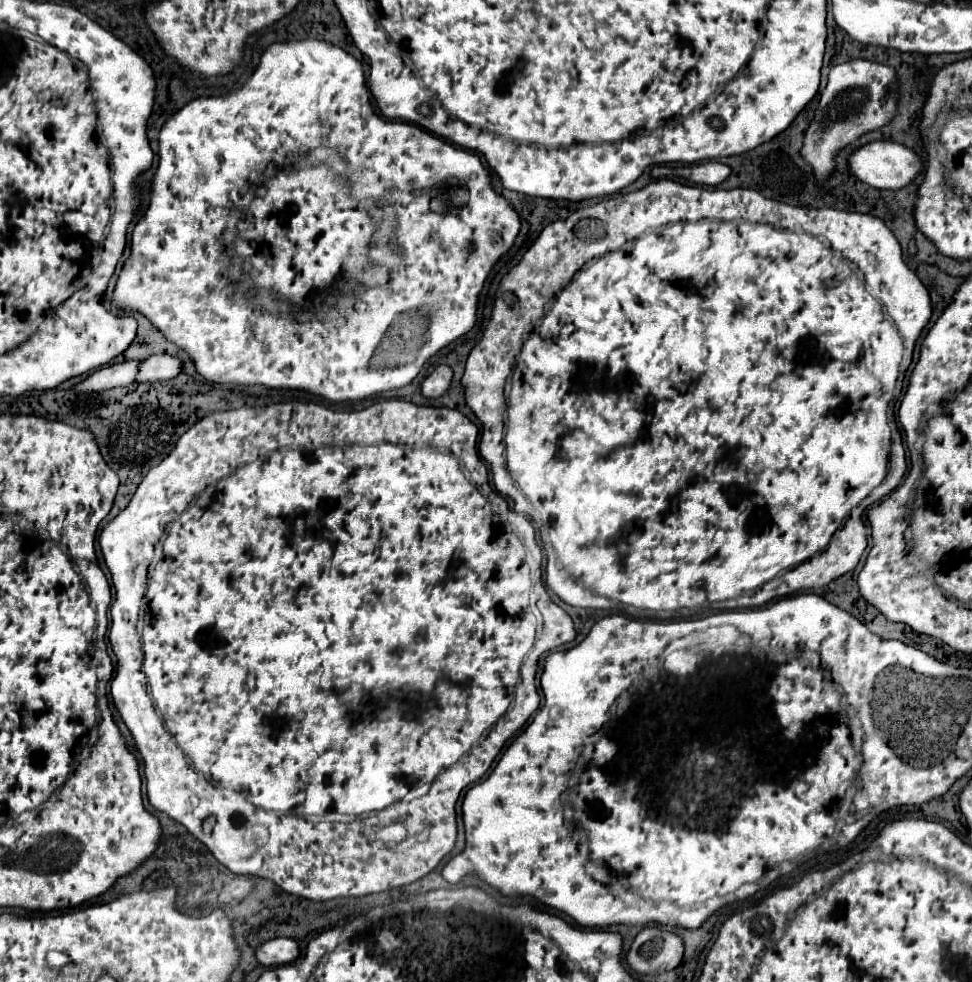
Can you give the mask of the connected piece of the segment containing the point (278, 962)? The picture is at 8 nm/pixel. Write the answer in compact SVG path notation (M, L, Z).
M273 938L265 944L261 944L255 952L257 960L263 966L283 966L283 964L291 964L299 958L301 950L299 950L299 942L293 938Z

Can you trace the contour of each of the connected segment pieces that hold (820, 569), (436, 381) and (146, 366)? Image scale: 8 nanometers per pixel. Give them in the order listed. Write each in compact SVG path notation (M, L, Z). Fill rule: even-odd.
M665 178L665 180L657 180L657 182L651 182L651 184L649 184L649 186L645 186L645 188L643 188L643 190L637 190L637 192L631 192L631 194L625 194L625 196L615 196L615 198L609 198L609 200L601 200L601 202L599 202L599 204L595 204L595 206L589 206L589 208L583 208L583 210L577 210L577 212L573 212L573 214L571 214L571 216L569 216L569 218L565 218L565 220L557 220L557 222L553 222L553 224L547 224L547 226L545 226L545 228L543 228L543 232L541 232L541 234L539 234L539 238L537 238L537 240L535 240L535 244L533 244L533 246L531 246L531 248L529 248L529 252L527 252L527 254L525 254L525 256L523 256L523 260L521 260L521 264L519 264L519 266L517 266L517 268L513 268L513 270L511 270L511 272L509 272L509 274L507 274L507 276L505 276L505 278L503 278L503 280L501 280L501 290L499 290L499 294L497 294L497 300L495 300L495 306L493 306L493 316L491 316L491 322L489 322L489 326L487 326L487 330L485 330L485 334L483 334L483 338L481 338L481 342L479 342L479 344L477 344L477 346L475 346L475 348L473 348L473 350L471 350L471 352L469 352L469 356L467 356L467 368L465 368L465 374L463 374L463 378L461 378L461 384L463 384L463 386L465 386L465 400L467 400L467 406L469 406L469 408L471 408L471 410L473 410L473 414L475 414L475 416L477 416L477 418L479 418L479 422L481 422L481 424L483 424L483 436L481 436L481 444L479 444L479 452L481 452L481 456L483 456L483 458L485 458L485 460L487 460L487 462L489 462L489 464L491 464L491 470L493 470L493 484L495 484L495 488L497 488L497 490L499 490L499 492L501 492L501 494L503 494L503 496L507 496L507 498L511 498L511 500L513 500L513 504L515 504L515 506L513 506L513 508L515 508L515 512L519 512L519 514L521 514L521 513L523 513L523 514L525 514L525 515L526 515L526 516L528 516L528 517L529 517L529 518L531 518L531 514L532 514L532 517L533 517L533 518L532 518L532 520L533 520L533 521L534 521L534 524L535 524L535 525L536 525L536 526L538 526L538 529L537 529L537 531L538 531L538 533L539 533L539 535L540 535L540 539L541 539L541 544L542 544L542 546L543 546L543 548L544 548L544 550L545 550L545 553L546 553L546 556L547 556L547 565L546 565L546 569L545 569L545 576L546 576L546 579L545 579L545 583L546 583L546 585L547 585L547 587L548 587L548 588L551 588L551 590L553 590L553 592L555 592L555 594L557 594L557 596L559 596L559 598L561 598L561 600L563 600L563 602L567 602L567 604L571 604L571 606L581 606L581 608L595 608L595 610L621 610L621 612L625 612L625 614L629 614L629 616L633 616L633 618L653 618L653 616L661 616L661 614L655 614L655 612L647 612L647 610L677 610L677 608L693 608L693 606L707 606L707 604L711 604L711 602L717 602L717 600L729 600L729 598L735 598L735 600L729 600L729 602L725 602L725 608L733 608L733 610L735 610L735 608L757 608L757 606L763 606L763 604L767 604L767 602L771 602L771 600L773 600L773 598L781 598L781 596L789 596L789 594L793 594L793 592L799 592L799 590L809 590L809 588L823 588L823 586L827 586L827 584L829 584L829 582L831 582L831 580L835 580L835 578L839 578L839 576L843 576L843 574L847 574L847 572L849 572L849 570L853 570L853 568L855 568L855 566L857 566L857 564L859 564L859 558L861 558L861 554L863 554L863 552L865 552L865 548L867 548L867 528L865 528L865 524L863 524L863 520L861 520L861 516L863 516L863 512L865 512L865 508L869 508L869 506L871 506L871 504L875 504L875 502L879 502L879 500L881 500L881 498L883 498L883 496L887 496L887 494L889 494L889 492L891 492L891 490L895 490L895 488L897 488L897 486L899 486L899 482L901 482L901 480L903 480L903 476L905 476L905 470L907 470L907 462L905 462L905 448L903 448L903 440L901 440L901 432L899 432L899 430L897 430L897 428L893 428L893 446L891 446L891 428L889 428L889 418L887 418L887 410L889 410L889 402L890 402L890 403L891 403L891 402L892 402L892 401L891 401L891 400L893 400L893 390L894 390L894 399L895 399L895 398L896 398L896 397L897 397L897 396L898 396L898 393L899 393L899 392L901 392L901 391L895 391L895 387L896 387L896 383L897 383L897 381L898 381L898 379L899 379L899 380L900 380L900 381L903 381L903 382L904 382L904 379L905 379L905 377L906 377L906 375L907 375L907 373L908 373L908 369L909 369L909 366L910 366L910 364L911 364L911 362L912 362L912 356L913 356L913 346L915 346L915 342L917 342L917 338L919 338L919 336L921 336L921 330L923 330L923 328L925 328L925 326L927 326L927 322L929 322L929 318L931 318L931 300L929 300L929 292L927 292L927 288L925 288L925 286L923 286L923 282L921 282L921 280L919 280L919 276L917 276L917 274L915 274L915 272L913 272L913 270L911 270L911 268L909 268L909 266L907 266L907 264L905 264L905 260L903 260L903 252L901 252L901 246L899 246L899 242L897 242L897 238L895 238L895 236L893 236L893 232L891 232L891 230L889 230L889 228L887 228L887 226L885 226L885 222L883 222L883 220L881 220L881 219L879 219L879 218L877 218L877 217L874 217L874 216L872 216L872 215L870 215L870 214L861 214L861 213L857 213L857 212L843 212L843 210L833 210L833 208L819 208L819 210L807 210L807 208L797 208L797 206L791 206L791 204L783 204L783 202L777 202L777 200L771 200L771 198L765 198L765 196L763 196L763 194L759 194L759 192L755 192L755 190L751 190L751 188L735 188L735 190L717 190L717 188L701 188L701 186L689 186L689 184L683 184L683 182L677 182L677 180L669 180L669 178ZM799 229L802 229L802 230L805 230L805 232L806 232L806 234L797 234L797 232L795 232L795 231L797 231L797 230L799 230ZM817 236L823 236L823 238L827 238L827 240L829 240L829 244L831 244L831 246L827 246L827 244L825 244L825 242L821 242L821 240L819 240L819 238L817 238ZM833 250L837 250L837 252L841 252L841 254L843 254L843 256L845 256L845 258L847 258L847 260L851 260L851 262L853 262L853 264L855 264L855 265L856 265L856 264L857 264L857 266L859 266L859 272L855 272L855 270L853 270L853 266L851 266L851 264L849 264L849 262L847 262L847 260L845 260L845 258L843 258L843 256L841 256L841 254L837 254L837 252L833 252ZM593 258L599 258L599 260L595 260L595 262L593 262L593 264L589 264L589 266L585 266L585 268L583 268L583 270L581 270L581 266L583 266L583 264L585 264L585 262L589 262L589 260L593 260ZM507 376L508 376L508 378L512 378L512 380L513 380L513 390L511 390L511 392L510 392L510 394L509 394L509 395L508 395L508 396L506 396L506 395L505 395L505 386L506 386L506 383L505 383L505 380L507 380L507 379L508 379L508 378L507 378Z
M437 366L423 382L421 386L421 394L425 398L439 398L441 394L445 394L451 386L451 378L453 378L453 372L449 366Z
M153 354L139 364L135 382L157 382L171 380L181 372L181 360L169 354Z

